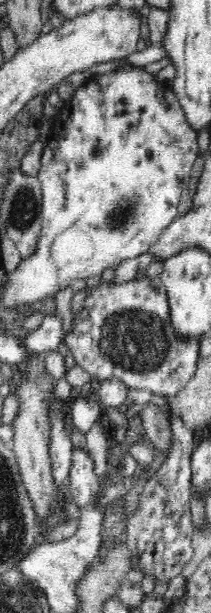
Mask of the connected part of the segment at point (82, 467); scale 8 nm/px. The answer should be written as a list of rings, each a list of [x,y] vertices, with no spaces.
[[[74,448],[66,498],[82,507],[97,496],[100,478],[95,474],[94,460],[85,448]]]

